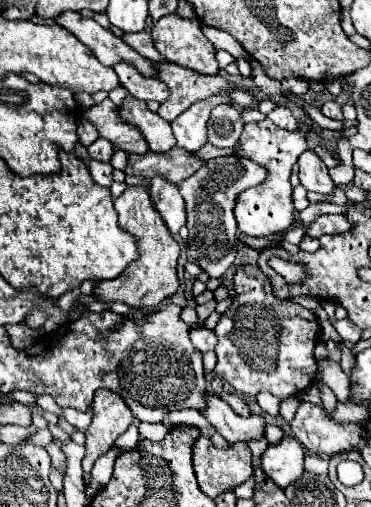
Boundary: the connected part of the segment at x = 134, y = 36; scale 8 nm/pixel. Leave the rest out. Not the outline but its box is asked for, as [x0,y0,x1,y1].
[123,31,167,61]

